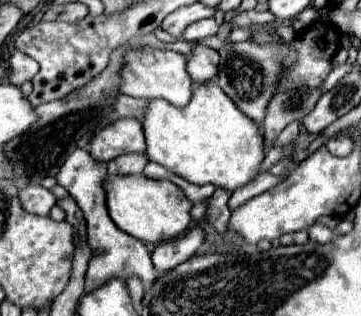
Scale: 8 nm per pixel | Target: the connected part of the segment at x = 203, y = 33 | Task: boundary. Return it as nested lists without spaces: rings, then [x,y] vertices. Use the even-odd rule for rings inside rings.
[[[207,18],[207,20],[199,20],[199,22],[189,24],[185,28],[185,32],[181,34],[181,38],[187,42],[197,42],[197,40],[203,40],[207,36],[217,34],[217,30],[219,30],[219,24],[215,22],[215,18]]]

